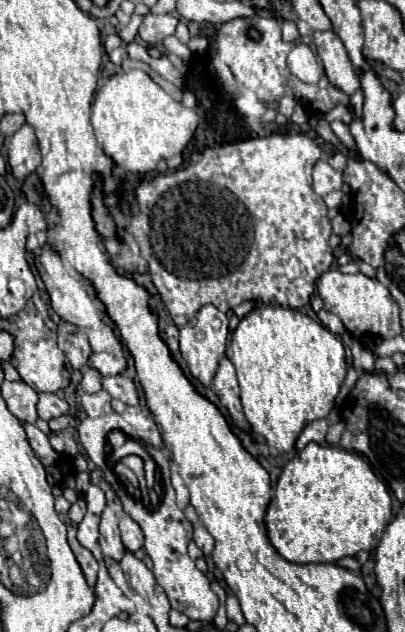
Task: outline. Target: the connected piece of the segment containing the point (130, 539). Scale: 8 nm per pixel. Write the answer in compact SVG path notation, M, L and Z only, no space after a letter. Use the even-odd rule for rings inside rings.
M121 513L119 517L119 531L121 531L121 541L127 551L135 553L137 549L143 547L143 533L139 525L127 513Z

